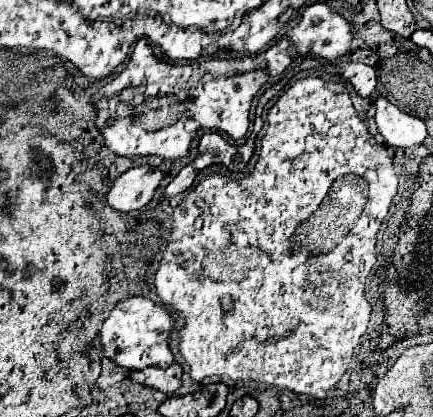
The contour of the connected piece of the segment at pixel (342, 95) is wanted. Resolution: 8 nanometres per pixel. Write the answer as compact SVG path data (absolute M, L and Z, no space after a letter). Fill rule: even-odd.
M320 77L298 79L270 107L266 121L268 121L268 129L262 137L258 159L252 171L248 173L248 177L224 177L222 173L212 173L204 177L194 187L194 191L188 191L182 203L174 209L166 249L162 251L164 255L154 273L154 287L162 303L172 311L172 315L184 319L184 325L178 329L178 349L180 349L180 355L190 365L190 377L196 383L200 383L206 377L216 377L216 375L228 377L232 381L252 379L252 381L276 385L280 389L290 389L294 393L306 393L310 397L322 399L326 397L326 391L332 389L338 383L338 379L344 375L344 371L348 369L352 351L368 327L372 309L364 297L364 281L376 263L376 235L396 195L398 177L394 173L388 151L368 133L366 123L358 117L344 83L332 83Z

